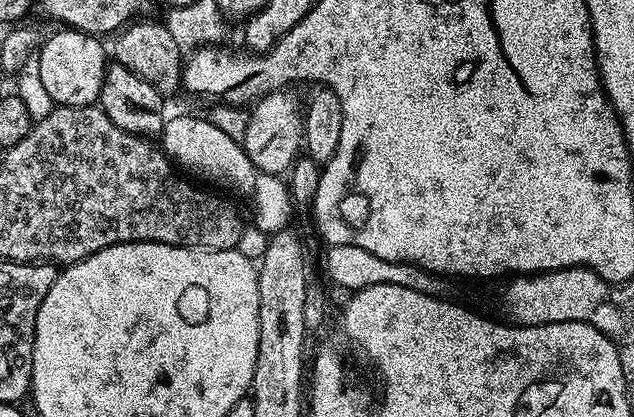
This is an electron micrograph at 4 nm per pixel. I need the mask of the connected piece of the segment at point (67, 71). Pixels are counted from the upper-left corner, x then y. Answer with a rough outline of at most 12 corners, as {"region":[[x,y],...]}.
{"region":[[67,27],[35,60],[53,106],[99,102],[99,36]]}

